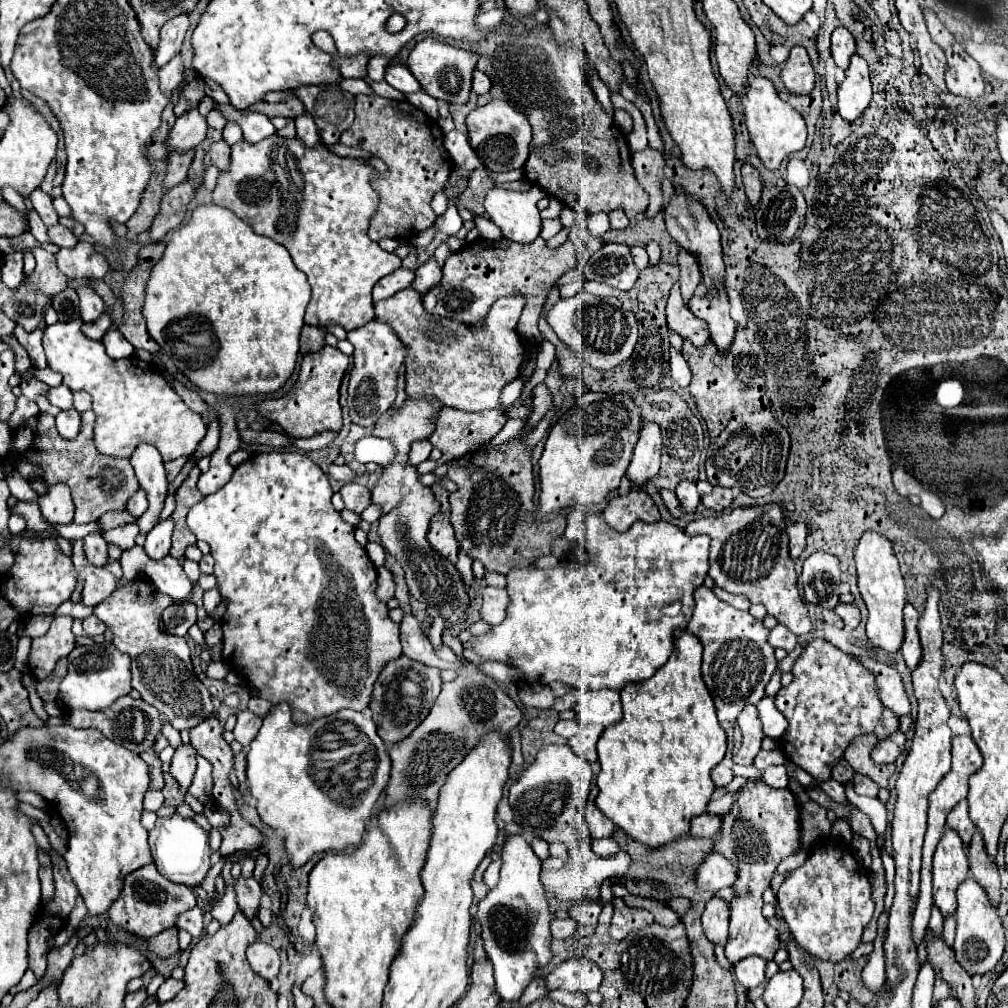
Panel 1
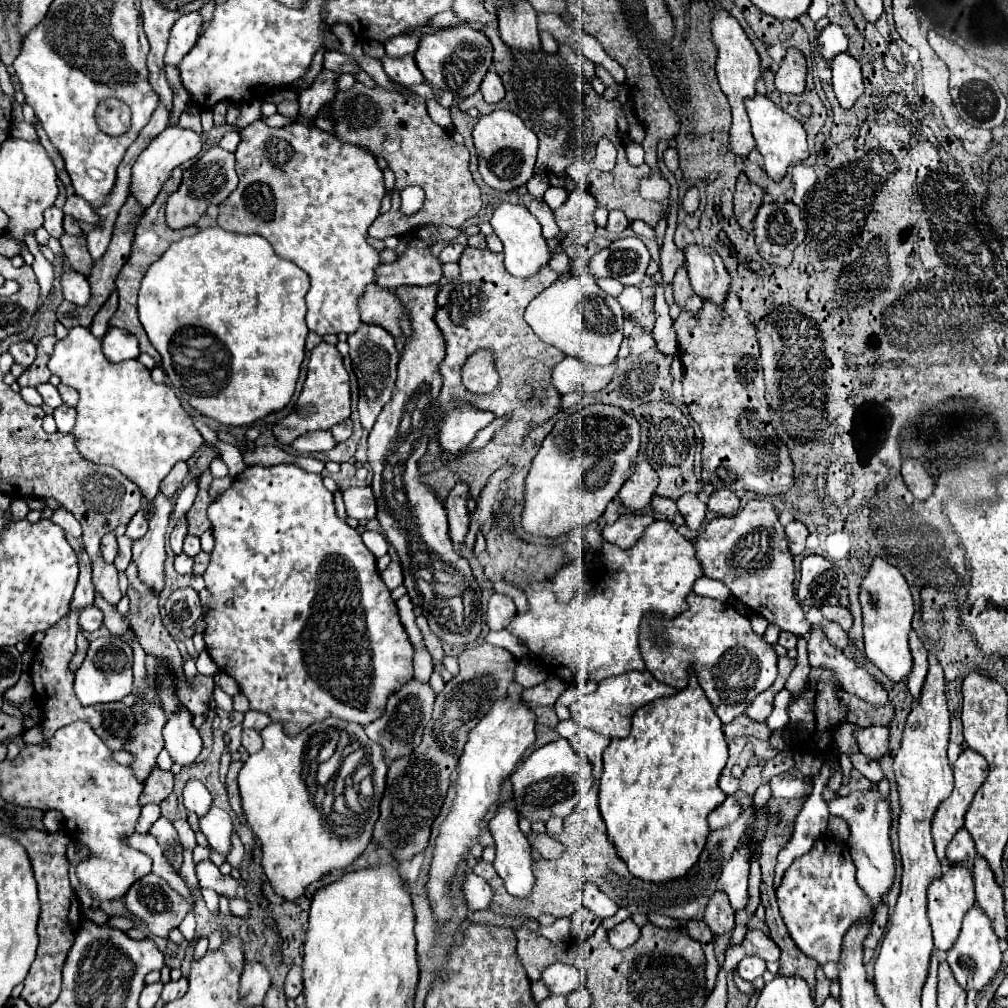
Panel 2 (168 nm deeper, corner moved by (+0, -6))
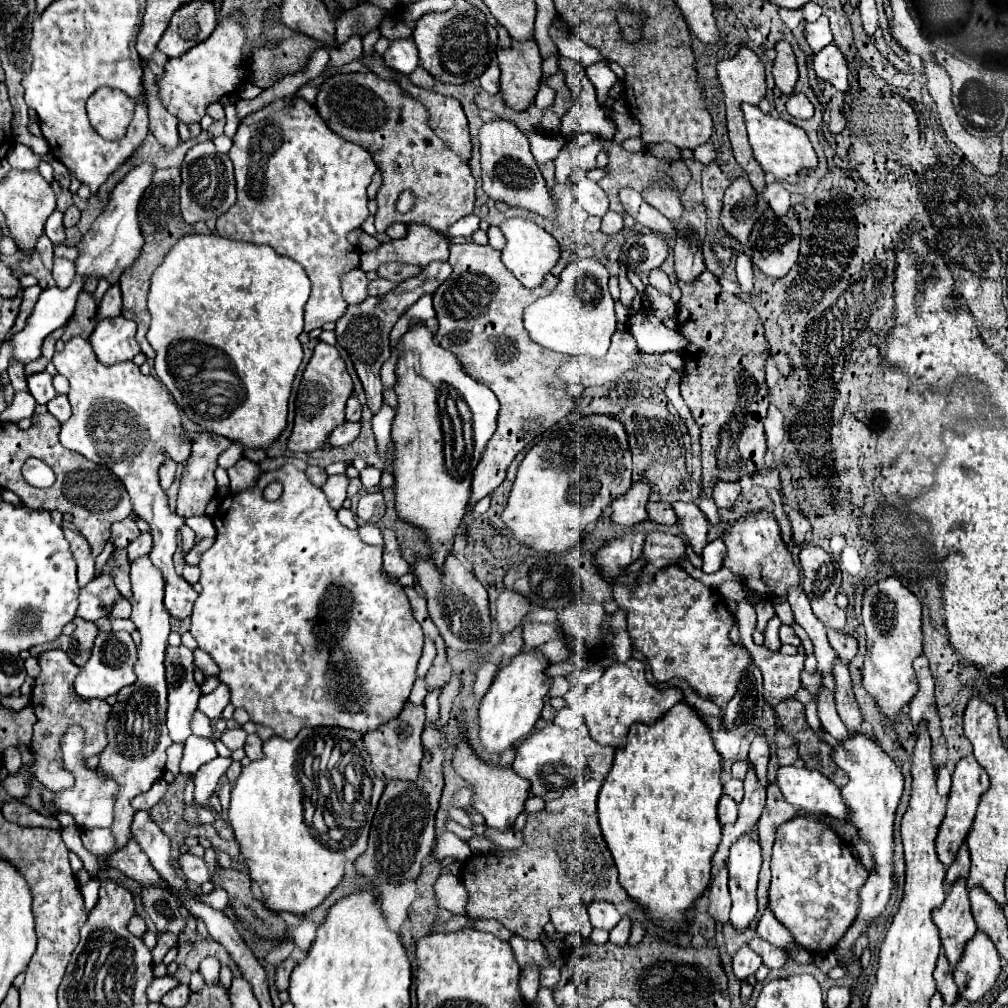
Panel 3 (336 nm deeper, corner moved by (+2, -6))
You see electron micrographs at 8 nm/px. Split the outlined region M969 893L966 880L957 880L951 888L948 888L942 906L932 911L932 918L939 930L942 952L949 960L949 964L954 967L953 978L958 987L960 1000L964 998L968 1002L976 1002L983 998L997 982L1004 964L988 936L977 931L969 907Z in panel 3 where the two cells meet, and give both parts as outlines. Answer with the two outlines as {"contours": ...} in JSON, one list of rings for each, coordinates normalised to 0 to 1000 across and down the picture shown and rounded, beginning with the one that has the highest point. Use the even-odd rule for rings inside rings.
{"contours":[[[[951,872],[940,881],[935,899],[925,904],[925,911],[933,927],[935,944],[946,960],[954,951],[957,938],[969,926],[961,900],[961,886],[958,873]]],[[[969,924],[957,938],[954,951],[945,961],[952,992],[956,990],[960,994],[968,994],[975,990],[989,974],[995,957],[980,929]]]]}

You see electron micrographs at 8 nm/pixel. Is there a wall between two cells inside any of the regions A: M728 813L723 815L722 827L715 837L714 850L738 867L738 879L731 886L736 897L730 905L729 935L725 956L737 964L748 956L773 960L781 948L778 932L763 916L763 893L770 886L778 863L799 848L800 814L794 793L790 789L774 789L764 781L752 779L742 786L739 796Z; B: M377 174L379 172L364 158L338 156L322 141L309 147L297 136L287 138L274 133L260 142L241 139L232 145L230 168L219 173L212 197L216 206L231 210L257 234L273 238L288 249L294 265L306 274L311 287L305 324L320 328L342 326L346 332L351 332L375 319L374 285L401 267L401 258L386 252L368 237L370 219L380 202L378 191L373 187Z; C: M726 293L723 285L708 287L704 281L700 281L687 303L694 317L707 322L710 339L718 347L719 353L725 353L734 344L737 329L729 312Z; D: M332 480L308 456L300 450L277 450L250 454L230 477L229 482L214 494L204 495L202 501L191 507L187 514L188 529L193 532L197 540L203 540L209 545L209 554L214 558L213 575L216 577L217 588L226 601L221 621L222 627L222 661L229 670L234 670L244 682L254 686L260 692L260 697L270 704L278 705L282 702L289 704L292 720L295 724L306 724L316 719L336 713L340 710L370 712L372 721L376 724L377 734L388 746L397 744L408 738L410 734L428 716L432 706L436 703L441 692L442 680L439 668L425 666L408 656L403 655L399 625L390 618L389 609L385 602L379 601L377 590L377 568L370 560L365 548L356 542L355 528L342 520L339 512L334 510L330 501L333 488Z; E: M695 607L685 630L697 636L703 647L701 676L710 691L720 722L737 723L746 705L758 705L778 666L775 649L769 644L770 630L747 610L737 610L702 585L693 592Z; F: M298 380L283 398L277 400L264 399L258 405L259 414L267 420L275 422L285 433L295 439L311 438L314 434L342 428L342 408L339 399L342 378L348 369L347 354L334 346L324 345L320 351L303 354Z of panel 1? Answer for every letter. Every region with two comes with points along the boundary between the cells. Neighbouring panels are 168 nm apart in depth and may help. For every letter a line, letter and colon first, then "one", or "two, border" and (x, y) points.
A: one
B: one
C: one
D: two, border (402, 655), (400, 654), (392, 658), (381, 669), (373, 684), (368, 711)
E: one
F: one

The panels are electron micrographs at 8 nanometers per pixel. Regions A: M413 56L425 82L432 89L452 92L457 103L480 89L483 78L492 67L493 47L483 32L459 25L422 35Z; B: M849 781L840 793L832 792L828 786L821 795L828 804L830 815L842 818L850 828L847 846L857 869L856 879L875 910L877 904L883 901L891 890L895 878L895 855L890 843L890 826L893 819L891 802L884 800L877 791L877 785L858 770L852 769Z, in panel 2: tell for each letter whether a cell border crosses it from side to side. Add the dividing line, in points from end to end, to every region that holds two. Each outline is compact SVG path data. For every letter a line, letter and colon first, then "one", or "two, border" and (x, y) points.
A: one
B: two, border (873, 784), (868, 790), (856, 790), (847, 795), (839, 793)

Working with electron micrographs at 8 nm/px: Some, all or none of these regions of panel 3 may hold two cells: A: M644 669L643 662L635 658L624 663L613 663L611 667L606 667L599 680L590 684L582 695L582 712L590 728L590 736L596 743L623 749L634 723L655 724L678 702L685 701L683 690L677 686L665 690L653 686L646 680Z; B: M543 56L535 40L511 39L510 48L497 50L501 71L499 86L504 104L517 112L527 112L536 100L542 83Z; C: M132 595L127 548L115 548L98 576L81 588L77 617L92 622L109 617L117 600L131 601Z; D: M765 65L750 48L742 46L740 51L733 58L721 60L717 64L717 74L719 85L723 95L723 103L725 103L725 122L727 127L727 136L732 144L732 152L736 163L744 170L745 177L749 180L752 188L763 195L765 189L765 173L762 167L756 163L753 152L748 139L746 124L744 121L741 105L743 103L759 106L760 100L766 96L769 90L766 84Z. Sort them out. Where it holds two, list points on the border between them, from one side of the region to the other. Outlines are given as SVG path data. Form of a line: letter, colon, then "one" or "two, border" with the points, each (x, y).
A: one
B: one
C: two, border (98, 575), (108, 575), (122, 597)
D: one

